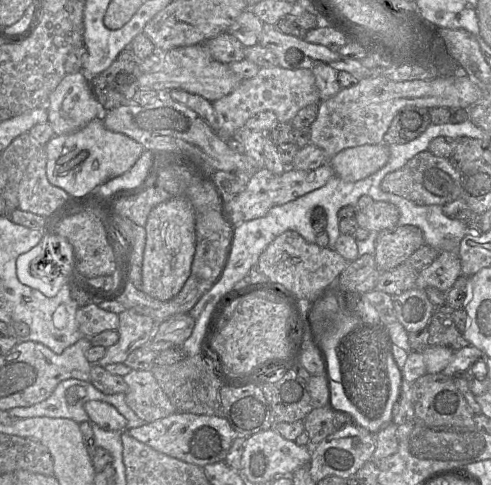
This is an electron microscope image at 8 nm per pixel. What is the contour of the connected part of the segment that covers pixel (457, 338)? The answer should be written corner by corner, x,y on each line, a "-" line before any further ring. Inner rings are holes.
448,305
436,307
429,320
429,346
439,346
458,351
471,345
457,329
452,319
455,310

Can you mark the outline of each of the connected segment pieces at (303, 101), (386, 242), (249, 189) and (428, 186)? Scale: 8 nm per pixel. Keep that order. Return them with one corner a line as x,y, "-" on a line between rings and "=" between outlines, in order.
273,66
261,67
254,77
242,80
234,91
212,102
212,105
218,122
217,133
222,138
230,139
250,117
259,112
272,111
278,122
289,123
300,109
320,101
312,69
=
396,226
379,232
373,255
378,271
382,273
396,268
423,245
423,233
415,226
=
259,167
250,177
245,189
223,204
223,218
229,225
261,218
274,206
276,177
=
426,150
416,154
400,169
387,174
381,182
381,189
417,205
443,206
460,197
461,172
456,169
450,158
436,157

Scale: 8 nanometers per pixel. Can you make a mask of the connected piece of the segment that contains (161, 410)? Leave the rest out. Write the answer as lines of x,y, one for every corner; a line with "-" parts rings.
131,370
123,380
127,384
127,405
144,422
150,423
177,413
152,371

